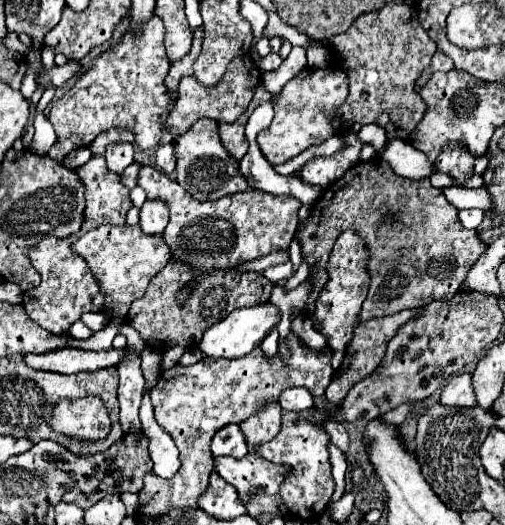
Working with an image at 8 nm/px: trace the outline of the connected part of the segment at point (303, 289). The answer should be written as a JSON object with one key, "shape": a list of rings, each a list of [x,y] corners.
{"shape":[[[309,276],[307,280],[303,280],[303,282],[301,282],[297,288],[293,288],[293,290],[287,290],[285,286],[279,286],[279,284],[273,288],[269,302],[273,302],[273,306],[277,306],[277,308],[281,310],[281,322],[279,322],[279,326],[277,326],[281,338],[283,338],[285,332],[289,332],[289,328],[291,328],[291,316],[293,316],[293,312],[295,312],[295,310],[297,310],[297,312],[303,312],[303,310],[305,310],[305,302],[309,300],[311,286],[313,286],[313,282],[311,282],[311,276]]]}

